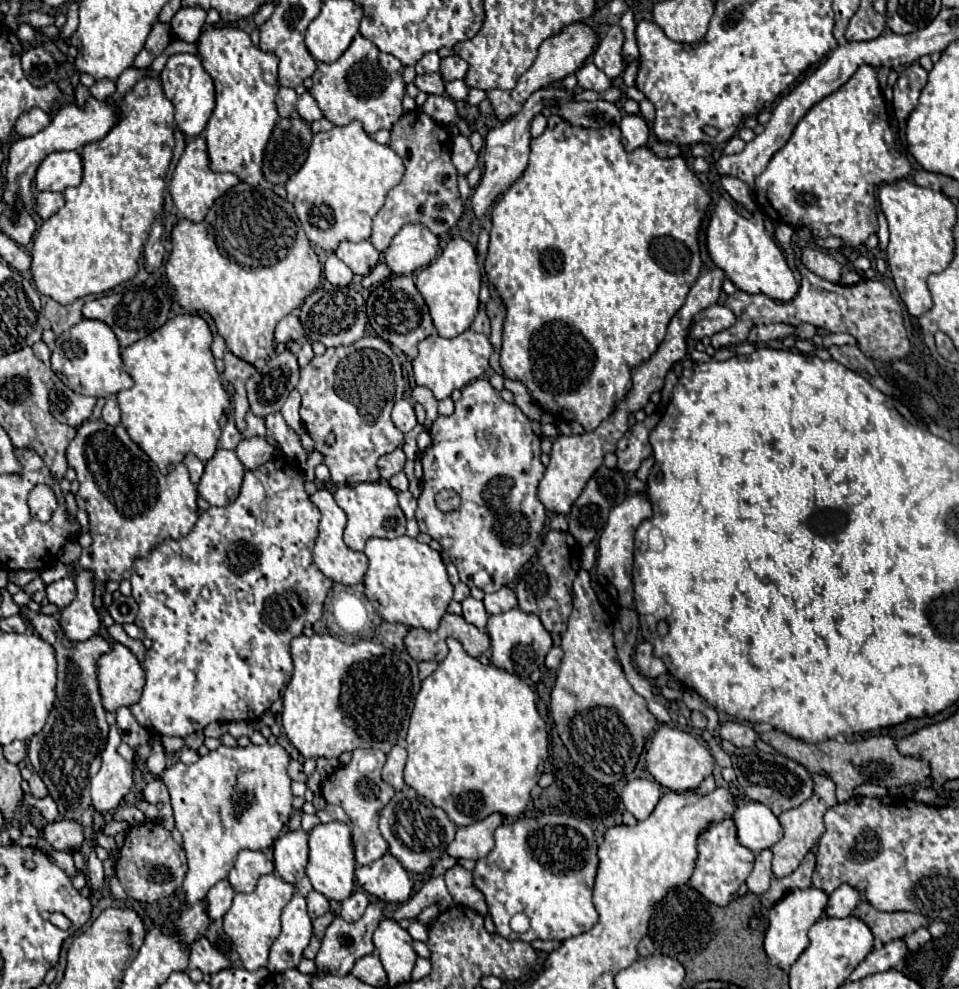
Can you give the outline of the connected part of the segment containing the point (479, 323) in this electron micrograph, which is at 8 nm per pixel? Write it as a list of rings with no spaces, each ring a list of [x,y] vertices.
[[[484,310],[478,312],[478,316],[476,316],[474,324],[470,326],[470,330],[474,330],[474,332],[482,332],[482,334],[490,334],[490,320],[488,320],[488,316],[486,316]]]

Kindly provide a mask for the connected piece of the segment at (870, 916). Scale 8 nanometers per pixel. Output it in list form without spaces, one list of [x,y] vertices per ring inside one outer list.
[[[860,900],[858,906],[852,912],[856,918],[860,918],[874,936],[873,948],[878,950],[892,940],[904,938],[904,934],[910,934],[912,930],[920,926],[928,926],[928,920],[922,914],[914,912],[880,912],[872,904]]]

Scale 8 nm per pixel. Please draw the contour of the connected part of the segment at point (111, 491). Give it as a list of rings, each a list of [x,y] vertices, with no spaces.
[[[102,420],[84,422],[66,450],[66,460],[68,466],[76,470],[80,482],[78,490],[80,494],[76,496],[76,502],[78,508],[86,508],[92,534],[92,546],[82,550],[78,568],[94,572],[94,578],[100,582],[128,580],[136,558],[144,558],[156,544],[164,542],[166,536],[174,540],[186,536],[198,518],[198,506],[196,506],[198,492],[188,478],[186,466],[178,464],[170,474],[162,476],[158,466],[152,460],[148,460],[148,456],[130,440],[122,424],[110,426]]]

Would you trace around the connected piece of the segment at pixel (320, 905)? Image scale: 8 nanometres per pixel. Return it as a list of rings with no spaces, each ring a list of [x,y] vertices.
[[[312,890],[312,892],[306,896],[306,902],[308,902],[308,914],[310,914],[312,920],[318,918],[320,914],[326,914],[326,912],[330,910],[330,900],[328,900],[324,894],[316,892],[316,890]]]

